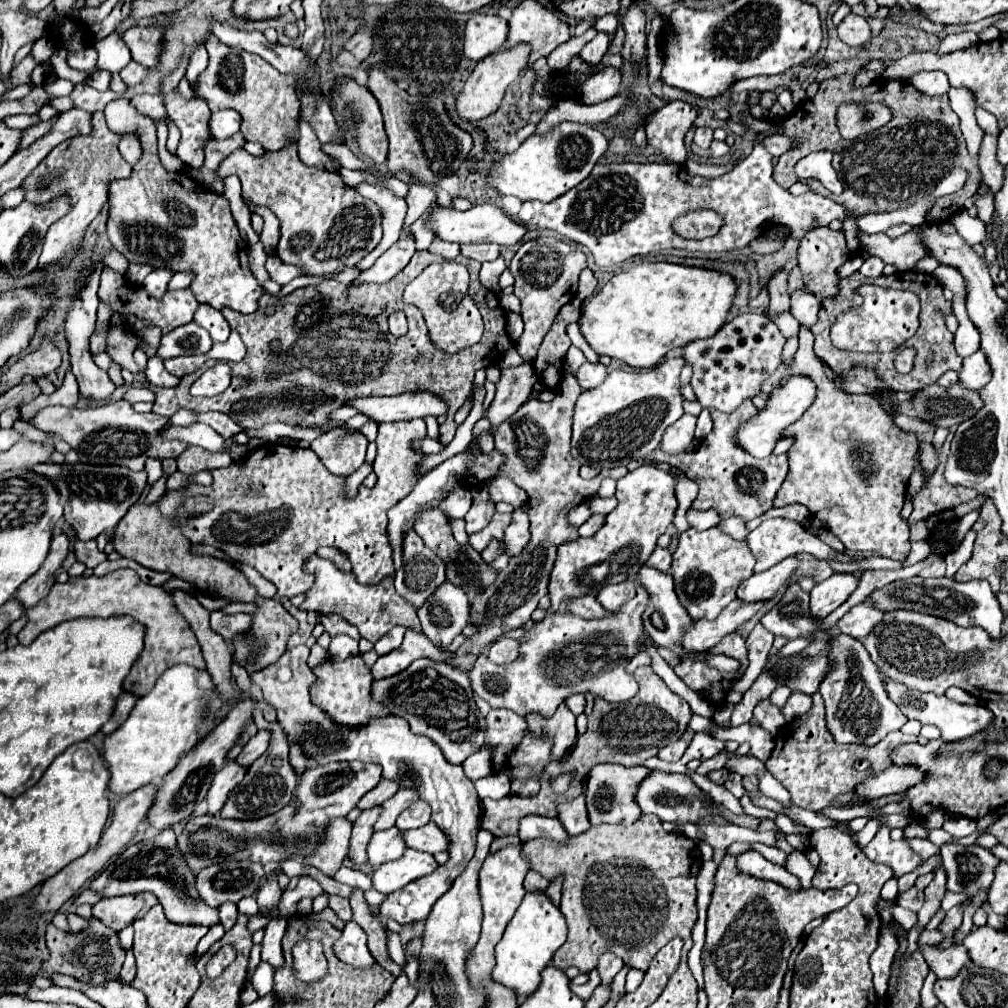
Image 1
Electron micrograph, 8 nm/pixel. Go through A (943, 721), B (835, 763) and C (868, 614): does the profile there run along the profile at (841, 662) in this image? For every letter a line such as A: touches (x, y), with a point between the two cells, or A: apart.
A: touches (892, 700)
B: touches (847, 743)
C: touches (848, 635)

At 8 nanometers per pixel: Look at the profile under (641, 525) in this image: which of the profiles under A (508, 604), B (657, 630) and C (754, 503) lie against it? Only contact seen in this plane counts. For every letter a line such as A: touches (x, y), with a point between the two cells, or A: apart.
A: touches (564, 543)
B: touches (639, 568)
C: touches (640, 466)

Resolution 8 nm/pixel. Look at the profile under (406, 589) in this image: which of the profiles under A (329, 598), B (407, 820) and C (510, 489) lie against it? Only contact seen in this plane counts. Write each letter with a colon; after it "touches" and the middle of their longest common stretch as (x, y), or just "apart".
A: touches (401, 595)
B: apart
C: apart

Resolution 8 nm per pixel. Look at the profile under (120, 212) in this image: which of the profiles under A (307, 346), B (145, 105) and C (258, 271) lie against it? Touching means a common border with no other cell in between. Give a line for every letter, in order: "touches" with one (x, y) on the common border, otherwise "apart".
A: touches (244, 313)
B: touches (139, 111)
C: touches (254, 276)

